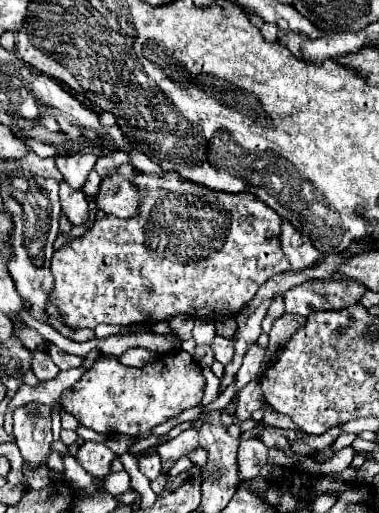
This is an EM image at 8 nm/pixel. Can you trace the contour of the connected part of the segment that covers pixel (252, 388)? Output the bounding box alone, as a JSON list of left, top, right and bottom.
[237,380,263,416]

